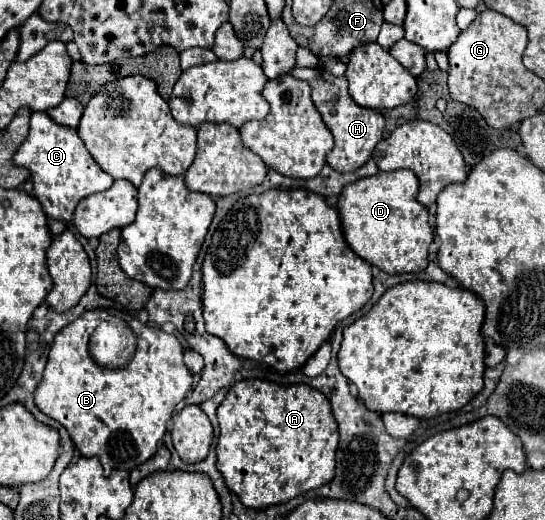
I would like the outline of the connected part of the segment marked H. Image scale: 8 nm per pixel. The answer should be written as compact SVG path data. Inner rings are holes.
M295 67L291 73L311 83L311 87L313 87L313 95L311 95L313 103L317 105L323 121L327 123L329 131L335 137L335 147L327 153L327 163L339 173L355 171L361 165L365 165L367 159L371 157L377 141L383 137L385 117L375 109L365 109L365 107L357 105L347 95L347 79L345 77L335 77L335 75L327 73L327 71L323 71L321 67L315 67L315 69L299 69L299 67Z

